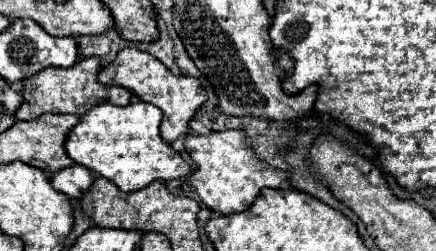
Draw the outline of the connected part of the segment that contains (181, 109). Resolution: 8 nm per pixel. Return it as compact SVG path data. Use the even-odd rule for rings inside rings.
M136 46L120 50L118 58L112 64L102 66L102 70L98 72L98 82L108 84L108 86L112 86L112 84L122 86L122 88L130 90L134 96L138 96L142 102L150 102L150 104L158 106L164 114L162 124L160 124L160 136L168 144L188 132L188 122L192 120L194 112L206 102L206 92L202 90L202 84L198 78L174 76L152 54L142 52Z

